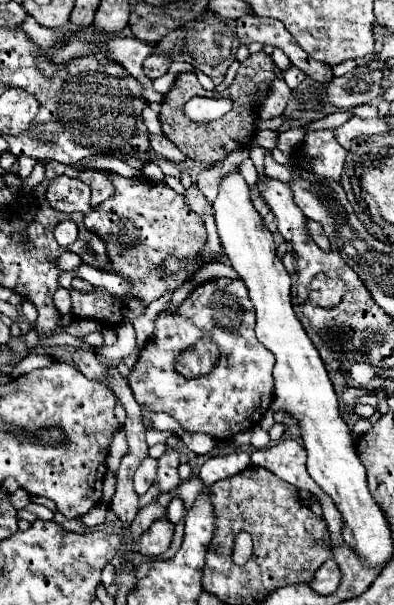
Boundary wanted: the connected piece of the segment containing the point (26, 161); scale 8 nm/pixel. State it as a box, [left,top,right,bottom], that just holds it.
[17,156,49,179]

